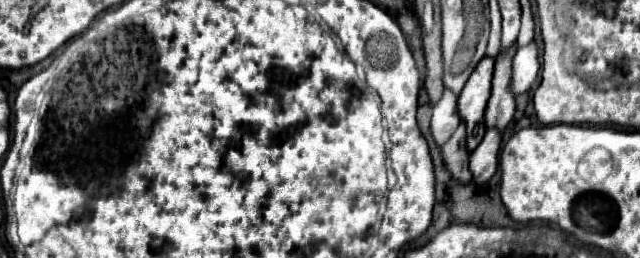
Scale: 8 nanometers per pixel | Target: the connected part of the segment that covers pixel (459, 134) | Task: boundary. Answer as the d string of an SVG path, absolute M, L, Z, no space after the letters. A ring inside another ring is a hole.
M459 125L451 139L443 145L443 161L455 179L463 183L473 179L469 173L469 153L465 153L465 125Z

